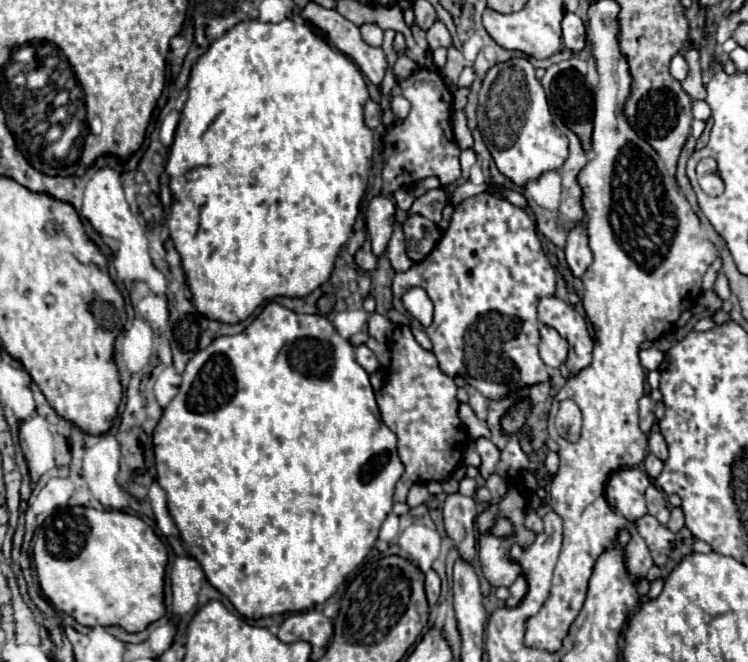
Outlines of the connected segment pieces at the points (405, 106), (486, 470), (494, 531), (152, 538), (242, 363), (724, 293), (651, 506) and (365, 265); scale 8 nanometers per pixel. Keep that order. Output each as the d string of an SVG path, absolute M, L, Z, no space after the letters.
M393 97L391 99L391 111L395 113L395 117L399 117L399 119L405 119L407 117L407 113L409 113L409 101L405 99L405 97Z
M477 439L475 445L477 445L477 453L481 455L479 473L487 479L493 473L497 461L499 461L499 449L489 439Z
M495 517L495 523L489 529L489 533L495 537L513 537L515 527L511 525L511 521L507 521L507 517Z
M67 507L47 517L35 537L35 569L43 595L55 609L65 611L77 623L95 625L121 625L129 633L143 631L149 623L165 615L165 567L169 557L167 549L155 531L137 515L123 511L97 511L91 507Z
M273 301L265 305L265 309L245 331L237 335L217 337L207 349L195 353L195 357L187 363L179 393L165 407L163 417L155 427L153 445L157 463L157 483L167 493L169 513L181 531L181 539L189 555L199 561L207 581L215 589L219 589L247 619L307 611L315 605L325 603L345 581L345 577L373 549L379 527L391 513L395 485L403 475L403 461L397 455L397 437L381 421L369 375L355 361L355 347L347 339L339 337L327 317L299 315Z
M717 273L717 279L715 279L715 285L713 285L713 291L715 291L723 301L731 295L729 285L727 285L727 277L725 277L723 273Z
M651 485L647 489L647 509L649 509L649 515L653 515L661 525L667 525L669 521L669 505L665 501L665 495L659 487Z
M367 239L363 247L355 253L355 261L357 261L357 265L359 265L363 271L373 271L373 269L375 269L377 257L371 253L371 241L369 239Z

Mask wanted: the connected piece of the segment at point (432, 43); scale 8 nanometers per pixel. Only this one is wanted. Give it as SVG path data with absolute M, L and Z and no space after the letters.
M435 21L435 25L431 27L431 29L427 29L427 41L429 41L429 47L431 47L431 51L433 49L437 49L437 47L441 47L441 45L451 45L451 35L449 35L449 31L447 31L447 27L445 27L445 23L443 21Z

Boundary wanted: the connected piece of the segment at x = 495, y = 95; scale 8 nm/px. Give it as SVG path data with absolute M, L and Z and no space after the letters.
M513 57L487 71L479 91L477 125L497 169L519 187L543 171L559 169L567 159L567 139L553 123L545 89L527 57Z

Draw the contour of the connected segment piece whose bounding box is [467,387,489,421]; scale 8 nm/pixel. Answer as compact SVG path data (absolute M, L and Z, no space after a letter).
M467 389L469 391L469 405L471 405L471 409L475 411L475 415L481 419L481 421L485 421L485 417L487 417L487 405L489 405L489 401L477 391L477 389Z

